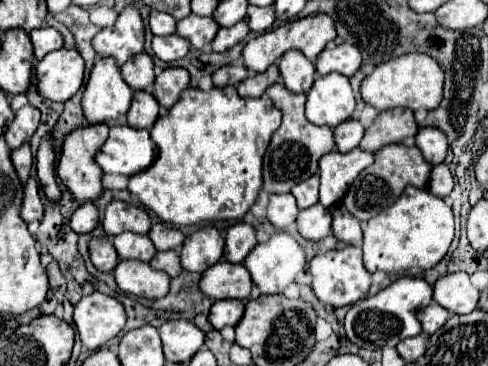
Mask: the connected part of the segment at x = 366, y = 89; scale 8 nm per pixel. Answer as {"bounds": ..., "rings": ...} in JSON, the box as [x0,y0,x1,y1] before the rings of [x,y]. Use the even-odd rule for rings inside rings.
{"bounds":[360,54,444,112],"rings":[[[402,54],[394,60],[382,62],[368,74],[360,84],[360,96],[366,104],[374,106],[378,112],[392,108],[410,108],[410,110],[434,110],[442,102],[442,84],[444,74],[438,62],[428,54]]]}

